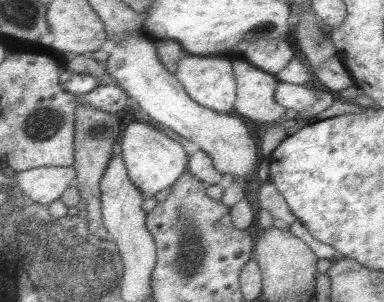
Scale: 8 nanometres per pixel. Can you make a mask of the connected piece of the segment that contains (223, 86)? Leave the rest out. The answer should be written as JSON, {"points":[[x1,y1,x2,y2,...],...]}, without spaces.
{"points":[[185,55,179,63,177,63,177,73,175,73,177,81,183,85,185,95,195,101,197,105,211,109,213,113,221,113,221,115,229,115,231,111,235,111,235,101,237,101,237,83,233,77,233,65,231,61,223,59,223,57,195,57,195,55]]}

